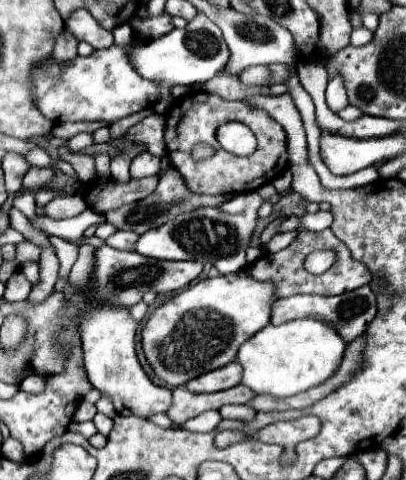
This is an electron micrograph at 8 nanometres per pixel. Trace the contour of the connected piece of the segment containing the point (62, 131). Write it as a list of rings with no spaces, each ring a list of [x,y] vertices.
[[[66,122],[54,126],[52,135],[57,138],[70,139],[81,132],[93,133],[99,128],[106,127],[104,122]]]

